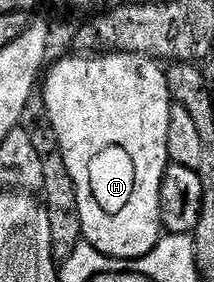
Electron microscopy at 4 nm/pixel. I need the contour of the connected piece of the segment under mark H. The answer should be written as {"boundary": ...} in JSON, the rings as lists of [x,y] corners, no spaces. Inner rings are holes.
{"boundary":[[[107,52],[105,54],[74,54],[72,56],[71,60],[62,60],[54,69],[51,67],[45,73],[44,88],[46,84],[46,116],[50,119],[47,120],[48,127],[56,130],[64,166],[68,166],[68,174],[72,174],[72,182],[76,186],[76,202],[80,206],[82,234],[86,242],[104,255],[112,256],[118,260],[139,260],[141,256],[153,250],[164,235],[161,216],[161,184],[164,158],[168,157],[165,100],[166,95],[170,93],[166,73],[159,61],[148,56],[138,56],[136,53]]]}

